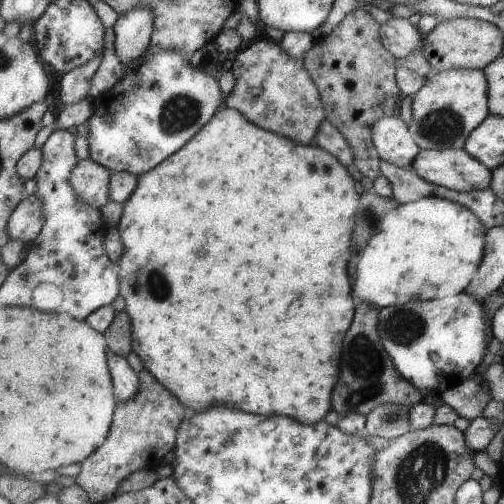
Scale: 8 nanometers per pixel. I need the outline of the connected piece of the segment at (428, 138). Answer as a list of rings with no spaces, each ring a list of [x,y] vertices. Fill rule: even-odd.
[[[449,69],[435,72],[429,76],[427,84],[414,95],[413,120],[410,129],[415,142],[418,142],[421,150],[447,150],[464,149],[470,134],[477,129],[490,114],[489,84],[484,69]]]

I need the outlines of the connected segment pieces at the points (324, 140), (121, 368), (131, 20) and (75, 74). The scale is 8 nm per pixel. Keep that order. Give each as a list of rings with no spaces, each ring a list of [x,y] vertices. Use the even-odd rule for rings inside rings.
[[[327,118],[321,120],[319,132],[315,136],[315,144],[334,154],[345,166],[354,164],[355,155],[351,143],[331,120]]]
[[[109,350],[109,354],[111,354],[113,378],[115,378],[115,398],[119,398],[119,404],[125,404],[139,394],[141,378],[139,373],[129,366],[125,356],[119,356],[113,350]]]
[[[141,6],[123,14],[115,23],[115,54],[127,64],[141,58],[150,46],[155,28],[155,10]]]
[[[97,56],[95,60],[91,60],[89,64],[79,66],[62,77],[60,80],[60,99],[64,106],[77,104],[87,96],[91,90],[91,80],[95,76],[95,72],[99,70],[99,64],[102,56]]]

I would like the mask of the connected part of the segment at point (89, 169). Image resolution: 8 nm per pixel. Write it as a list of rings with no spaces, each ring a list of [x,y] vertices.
[[[89,158],[79,160],[73,174],[71,186],[79,200],[87,202],[89,206],[103,208],[110,198],[110,182],[112,171],[102,164]]]

